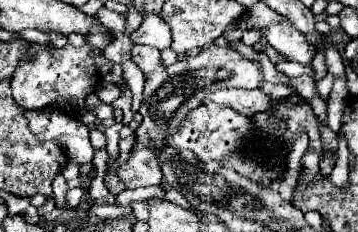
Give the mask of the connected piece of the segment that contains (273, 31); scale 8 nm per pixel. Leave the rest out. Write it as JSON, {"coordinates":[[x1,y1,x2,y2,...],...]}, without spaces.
{"coordinates":[[275,22,267,26,267,42,293,62,311,64,313,48,307,44,305,36,293,28,291,22]]}

